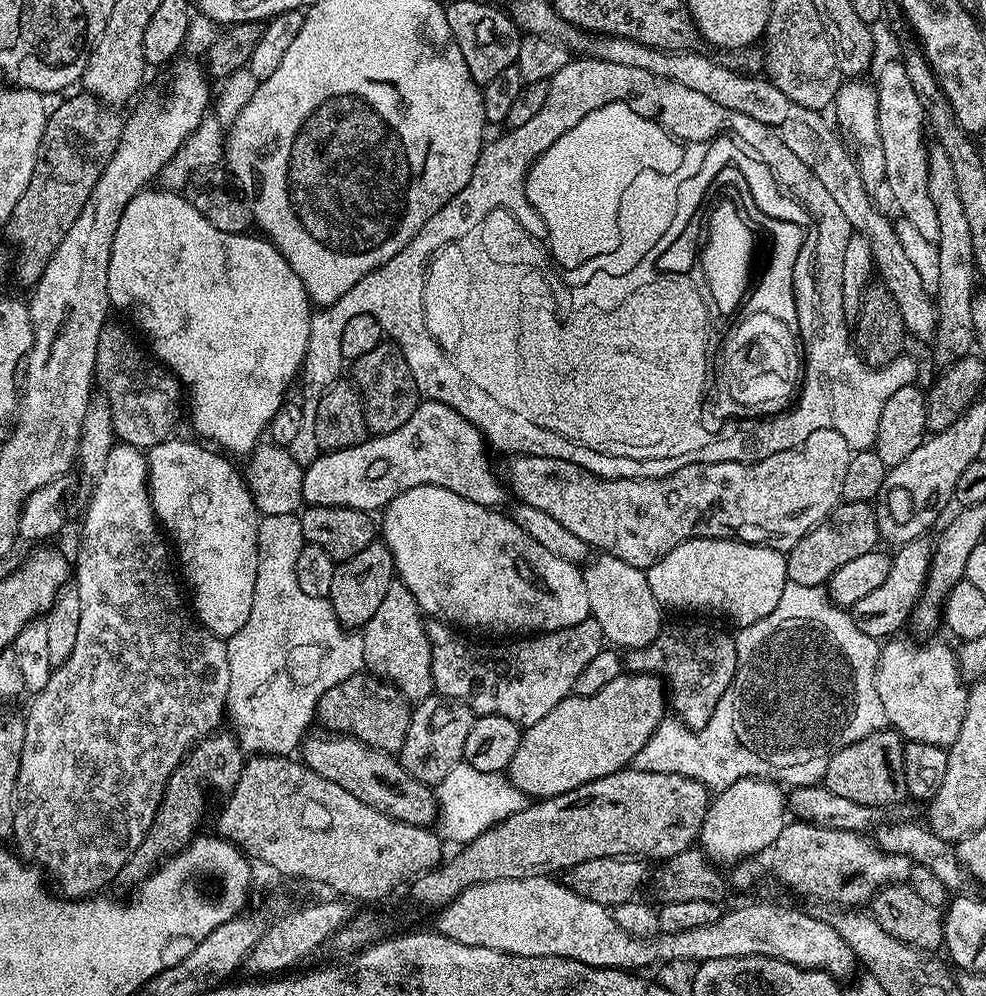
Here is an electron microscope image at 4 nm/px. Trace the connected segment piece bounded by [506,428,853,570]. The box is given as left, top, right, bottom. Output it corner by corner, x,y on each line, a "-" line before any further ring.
823,428
822,430
814,430
814,434
810,434
810,438
806,438
806,442
802,442
796,448
782,450
778,454
770,454
770,458
762,458
753,464
743,464
733,460
710,462
705,459
703,462
684,462
680,469
672,474
667,474
666,477
638,478
637,480
634,478
602,478
601,476
595,476
590,474
590,470
586,470
574,462
562,462
562,458
513,455
511,457
512,461
508,464
508,480
506,476
506,484
511,491
513,488
515,494
518,495
516,497
523,503
534,506
534,510
543,510
545,514
550,514
550,518
562,522
562,526
566,526
566,530
570,530
570,534
578,534
578,538
582,538
588,544
589,549
599,550
609,556
617,556
622,558
622,562
630,562
635,568
646,570
654,562
658,562
658,558
670,554
670,550
674,550
674,546
678,546
684,540
693,540
693,538
745,540
747,544
766,544
770,548
779,548
781,550
792,548
798,542
798,538
802,538
810,530
814,530
814,526
821,524
836,509
837,504
841,503
842,481
846,479
846,466
850,466
852,453
852,447
846,442
846,438
842,438
842,434
838,434
838,430

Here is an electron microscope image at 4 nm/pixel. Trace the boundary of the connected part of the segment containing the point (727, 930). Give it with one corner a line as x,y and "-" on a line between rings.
537,874
526,878
506,878
494,882
482,882
464,888
456,898
445,904
435,913
435,931
454,942
462,942
466,946
489,948
495,952
505,952
511,956
538,958
539,956
561,956
589,964
595,968
623,968
625,970
644,970
650,964
665,964
674,960
691,960
703,962
718,958
764,956
775,960
788,961
792,965
806,969
822,969
836,979
845,979
858,961
850,946
838,934
835,925
810,916
804,912
778,906
776,904
746,904
736,910
728,909
721,913
716,922
707,926
694,927
691,930
676,932
660,932
655,936
634,936
622,930
618,922
614,922
611,911
598,902
590,902
590,898
582,898
574,894
566,884
548,874

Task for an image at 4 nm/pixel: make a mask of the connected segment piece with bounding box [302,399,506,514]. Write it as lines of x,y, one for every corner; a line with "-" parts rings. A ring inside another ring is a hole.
421,399
414,414
410,414
410,419
403,426
398,426
398,430
381,436
369,435
358,446
350,446
337,452
325,451
312,465
305,467
302,478
303,503
308,506
342,506
372,514
375,513
375,508
387,508
398,494
414,486
442,486
454,490
454,494
462,494
462,498
470,498
470,502
478,502
478,506
499,509
506,488
501,477
499,480
492,469
488,450
490,448
484,433
469,420
462,418
458,410
437,400

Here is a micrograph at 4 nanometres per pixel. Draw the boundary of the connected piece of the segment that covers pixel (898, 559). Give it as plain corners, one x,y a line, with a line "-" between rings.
928,538
911,540
910,542
899,545
895,549
894,555
892,556
890,574
886,576
886,582
882,582
882,586
878,586
878,590
873,590
871,594
866,594
866,598
862,598
862,602
853,604
850,609
850,615
856,621
856,625
862,630
862,634
870,634
877,638
892,638
899,633
896,631
904,623
907,622
908,624
913,619
917,605
924,595
924,587
928,585
928,571
932,568
933,551
933,541
931,539
928,541

